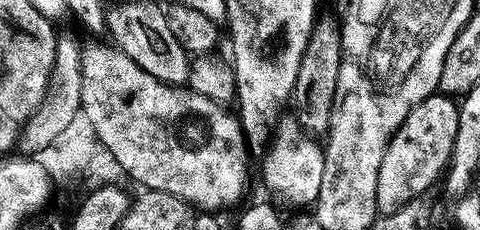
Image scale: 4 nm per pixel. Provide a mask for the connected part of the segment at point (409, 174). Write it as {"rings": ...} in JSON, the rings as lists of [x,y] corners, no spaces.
{"rings":[[[436,91],[409,111],[398,131],[391,136],[385,159],[377,171],[377,207],[380,214],[392,213],[417,199],[421,191],[436,184],[444,174],[457,139],[459,107],[456,98]]]}

